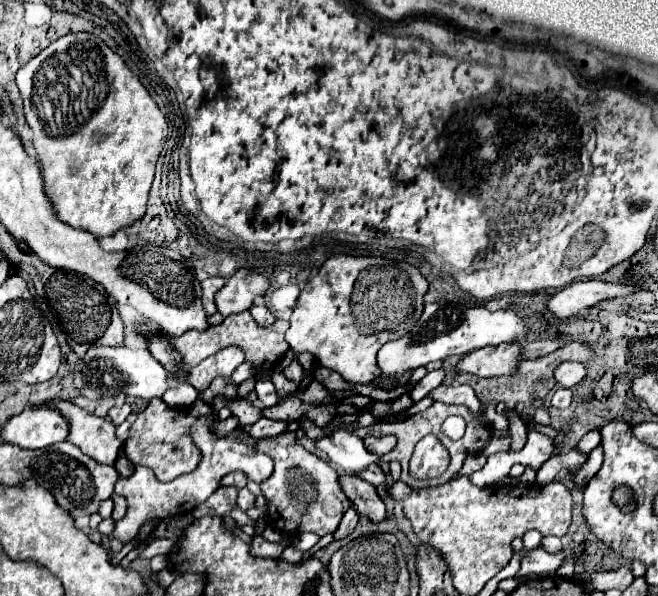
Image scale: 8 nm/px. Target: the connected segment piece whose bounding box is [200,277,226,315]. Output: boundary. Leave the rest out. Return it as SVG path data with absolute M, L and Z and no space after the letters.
M208 277L204 279L200 285L202 285L202 305L204 305L204 311L206 315L214 315L216 313L216 305L214 305L214 293L224 287L226 279L222 277Z

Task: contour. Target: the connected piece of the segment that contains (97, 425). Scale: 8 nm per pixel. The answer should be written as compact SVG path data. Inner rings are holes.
M52 399L38 407L52 407L60 411L60 415L64 415L70 423L70 433L66 441L80 447L80 451L84 451L90 459L102 465L116 463L122 441L116 437L116 427L110 419L90 415L88 411L62 399Z

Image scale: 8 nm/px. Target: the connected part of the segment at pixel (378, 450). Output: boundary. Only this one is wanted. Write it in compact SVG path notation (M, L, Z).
M368 435L368 437L364 439L364 445L366 445L368 451L372 451L374 455L382 457L382 455L386 455L388 451L394 449L396 437L394 437L394 435L390 435L390 437L370 437L370 435Z

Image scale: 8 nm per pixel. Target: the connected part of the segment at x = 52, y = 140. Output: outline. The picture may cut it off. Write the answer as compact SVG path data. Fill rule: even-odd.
M70 33L70 35L64 35L60 37L58 41L54 41L52 45L48 45L42 53L38 53L34 59L30 59L18 73L16 73L16 85L20 89L20 95L26 97L26 101L32 101L32 103L26 103L26 121L30 123L32 127L32 145L36 149L36 155L38 155L38 161L42 165L42 177L44 177L44 191L56 211L56 217L70 225L70 227L78 227L78 229L86 229L90 231L92 235L96 235L98 239L100 237L108 237L108 235L114 235L116 231L120 231L122 227L128 227L132 225L134 221L142 219L144 213L146 213L146 203L148 203L148 193L150 193L150 187L152 187L152 181L154 181L154 169L156 169L156 161L158 161L158 155L164 147L164 141L166 141L166 121L164 121L164 115L160 113L158 105L152 101L152 97L148 95L148 91L144 89L144 85L138 81L138 77L134 73L130 73L130 69L124 65L124 61L112 51L108 49L96 35L92 33ZM104 67L104 71L108 71L108 85L104 83L104 75L102 75L102 81L96 79L94 75L94 69L100 69Z

